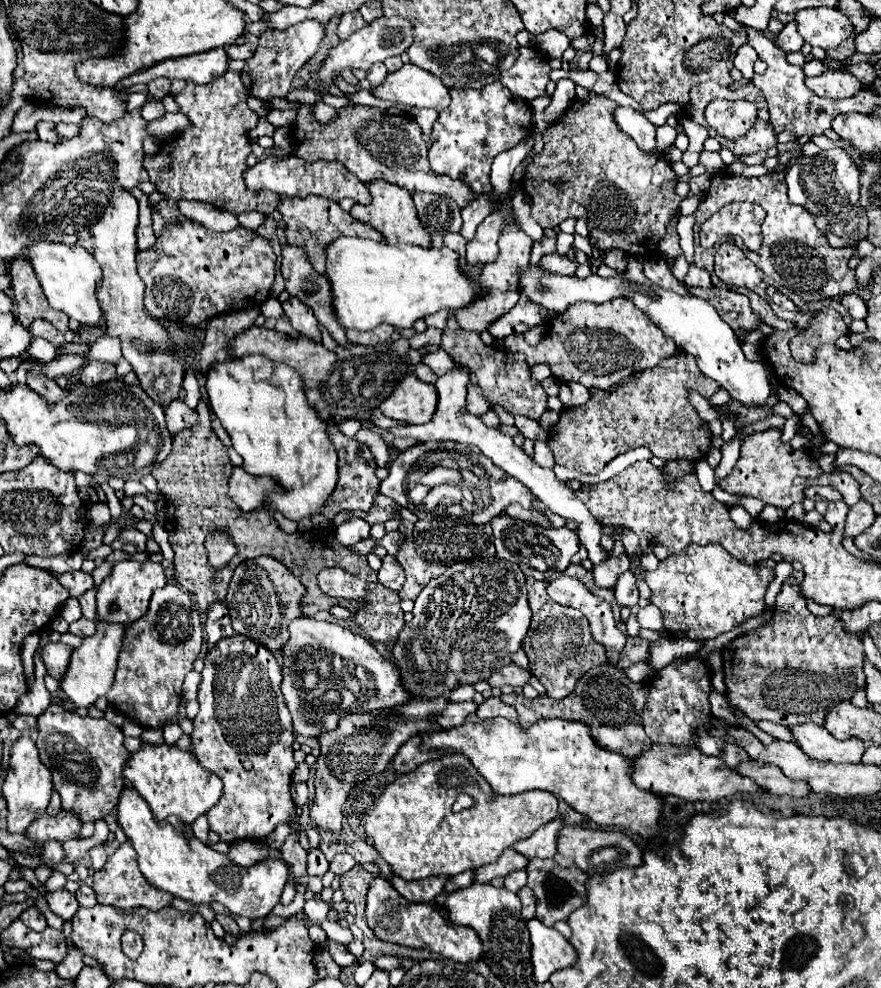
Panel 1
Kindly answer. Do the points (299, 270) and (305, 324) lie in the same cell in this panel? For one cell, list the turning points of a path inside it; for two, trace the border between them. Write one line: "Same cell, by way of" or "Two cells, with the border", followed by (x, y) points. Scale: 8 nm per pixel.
Two cells, with the border (291, 297), (296, 297), (297, 299), (300, 299), (305, 305), (307, 305), (308, 308), (311, 308), (311, 311), (317, 316), (320, 325)

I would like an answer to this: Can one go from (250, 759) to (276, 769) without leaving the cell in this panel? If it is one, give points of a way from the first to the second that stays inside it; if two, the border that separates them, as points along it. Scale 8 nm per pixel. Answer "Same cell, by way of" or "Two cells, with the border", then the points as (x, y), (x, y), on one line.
Same cell, by way of (266, 768), (272, 773)

